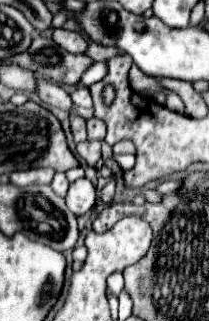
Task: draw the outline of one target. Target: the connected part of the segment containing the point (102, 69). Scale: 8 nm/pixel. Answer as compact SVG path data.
M94 63L84 75L82 75L82 81L80 81L80 85L86 85L86 87L90 87L90 85L94 85L98 79L102 79L102 77L106 77L106 73L108 73L108 69L106 69L106 63Z

